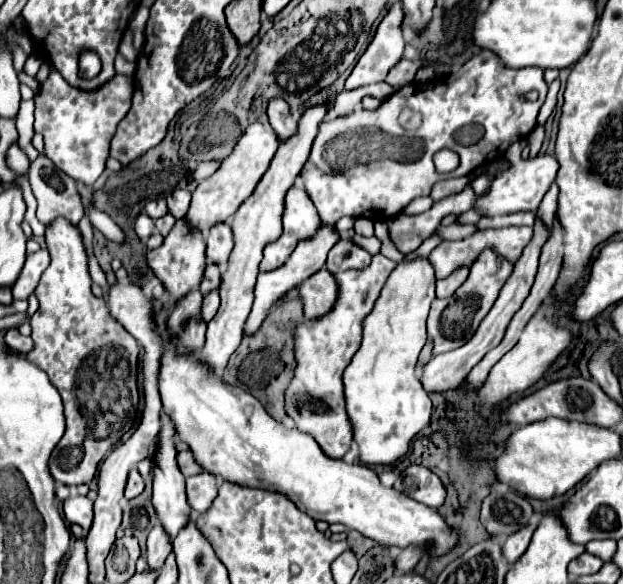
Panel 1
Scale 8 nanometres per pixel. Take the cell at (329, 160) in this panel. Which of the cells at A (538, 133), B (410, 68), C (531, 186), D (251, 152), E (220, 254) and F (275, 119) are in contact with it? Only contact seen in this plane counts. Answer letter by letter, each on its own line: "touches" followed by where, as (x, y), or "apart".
A: touches (530, 131)
B: touches (405, 84)
C: touches (511, 144)
D: apart
E: apart
F: apart

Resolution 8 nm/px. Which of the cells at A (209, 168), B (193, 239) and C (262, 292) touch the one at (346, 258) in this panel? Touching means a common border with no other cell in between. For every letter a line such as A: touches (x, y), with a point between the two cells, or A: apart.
A: apart
B: apart
C: touches (330, 249)

